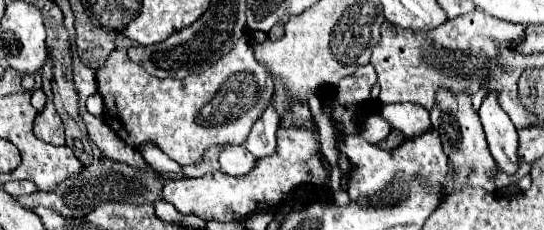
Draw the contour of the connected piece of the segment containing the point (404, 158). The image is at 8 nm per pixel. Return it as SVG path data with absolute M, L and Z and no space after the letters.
M435 129L425 131L423 135L411 137L407 139L403 145L399 145L393 151L381 151L375 145L367 143L361 135L353 135L353 137L343 137L339 143L339 151L345 153L351 161L351 179L349 179L349 197L351 199L359 199L359 197L367 197L373 195L377 191L381 191L383 187L387 187L391 183L393 177L401 177L401 179L413 179L415 175L419 175L425 183L441 183L449 171L447 165L447 155L443 151L441 145L441 137Z

